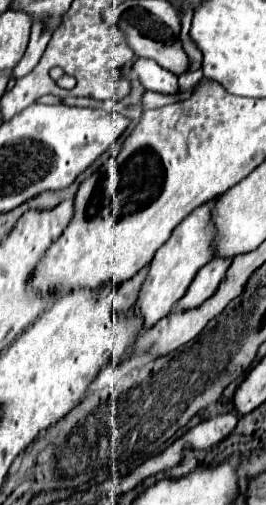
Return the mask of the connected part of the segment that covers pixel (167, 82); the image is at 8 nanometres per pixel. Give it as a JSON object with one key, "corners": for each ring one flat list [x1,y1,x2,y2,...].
{"corners":[[137,58,131,68,137,72,145,90,153,90,153,92,161,92,161,94,175,94,177,92,175,74,171,70,159,66,155,60]]}

